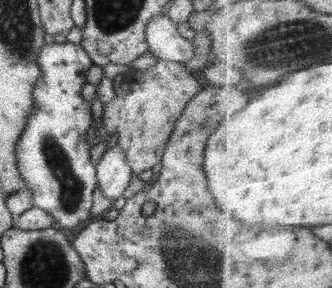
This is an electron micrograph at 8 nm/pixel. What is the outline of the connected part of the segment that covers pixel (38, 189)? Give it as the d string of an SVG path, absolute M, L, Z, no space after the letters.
M44 43L37 58L41 70L33 94L34 107L28 116L28 124L16 142L16 163L19 176L24 181L24 189L30 191L34 207L45 210L58 224L66 228L76 228L90 218L93 192L98 187L96 167L90 159L90 149L86 142L88 129L92 125L90 103L82 97L82 88L87 83L86 71L93 65L81 43Z

